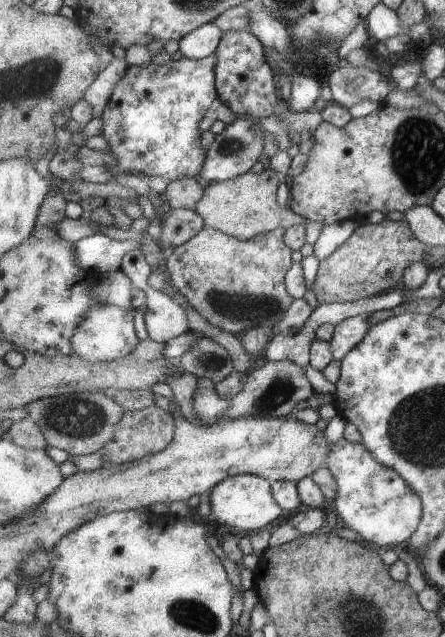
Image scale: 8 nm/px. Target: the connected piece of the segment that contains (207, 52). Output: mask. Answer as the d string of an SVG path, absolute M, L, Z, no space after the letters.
M215 22L208 23L184 38L180 43L180 50L191 59L205 59L219 50L225 34L225 30L222 30Z

